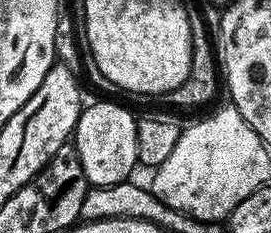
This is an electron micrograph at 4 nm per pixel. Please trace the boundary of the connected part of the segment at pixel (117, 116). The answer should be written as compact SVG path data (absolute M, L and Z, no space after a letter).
M94 103L83 110L74 127L72 146L78 150L84 177L91 187L127 182L139 166L136 153L136 115L118 103Z

